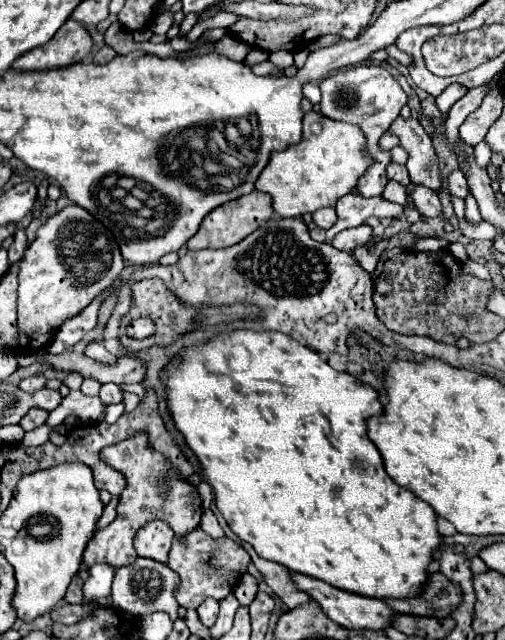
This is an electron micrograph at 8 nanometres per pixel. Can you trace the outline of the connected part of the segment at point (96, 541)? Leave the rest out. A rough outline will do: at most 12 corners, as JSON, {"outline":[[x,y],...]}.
{"outline":[[143,433],[105,447],[125,475],[115,521],[83,553],[85,569],[137,559],[133,537],[147,521],[175,537],[199,527],[197,489]]}

